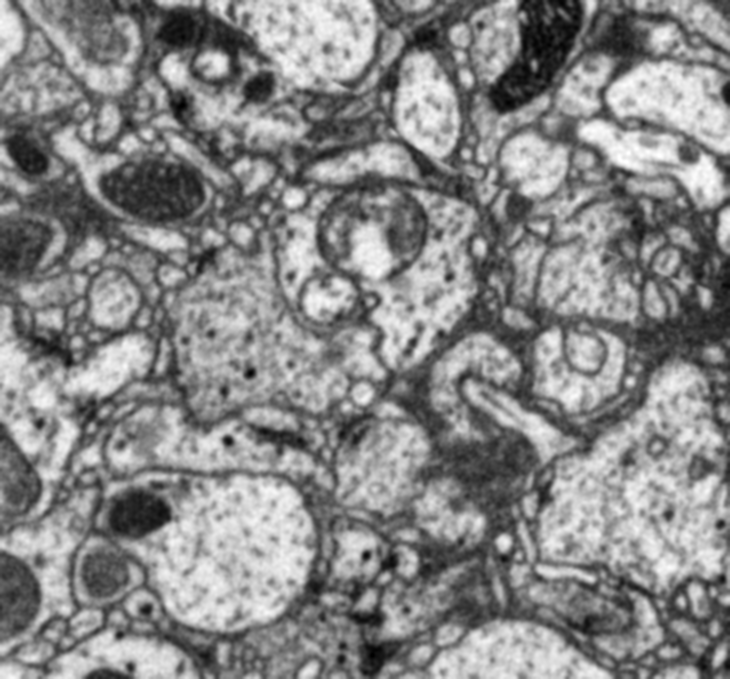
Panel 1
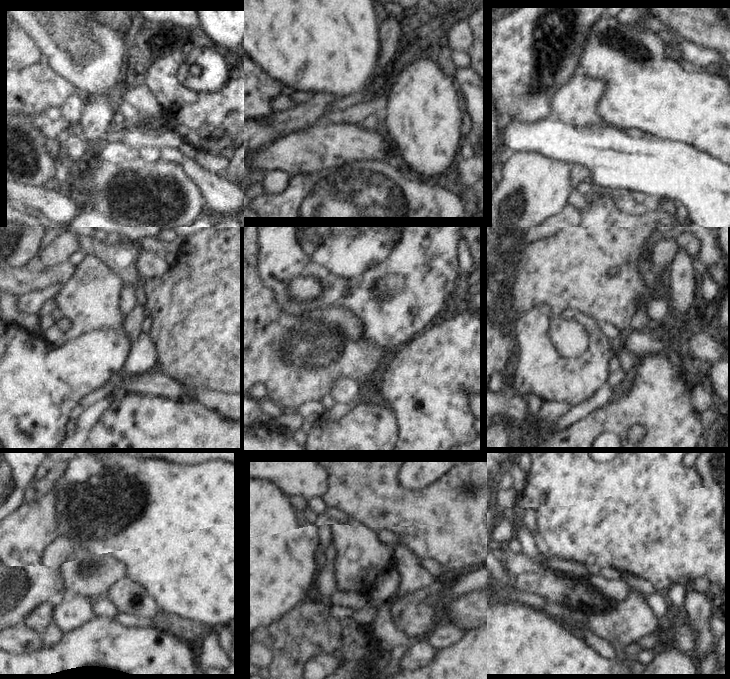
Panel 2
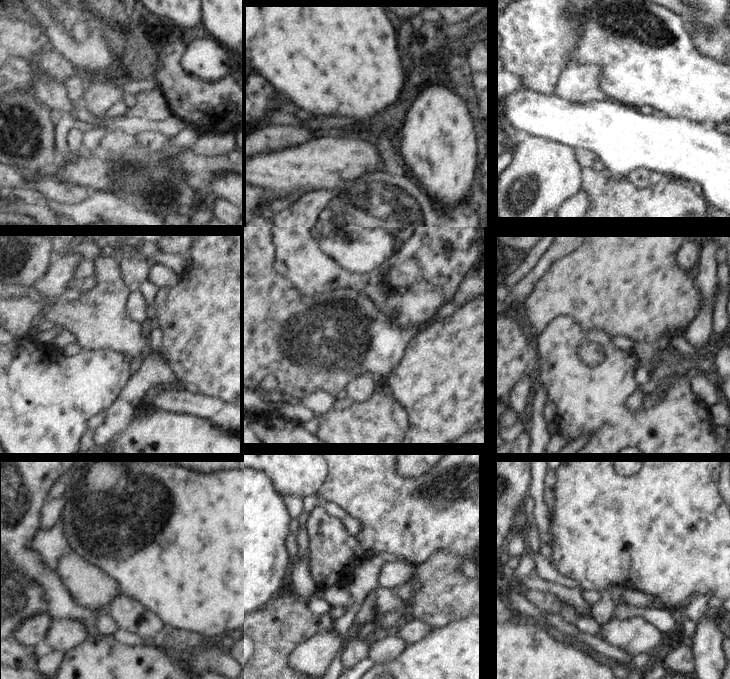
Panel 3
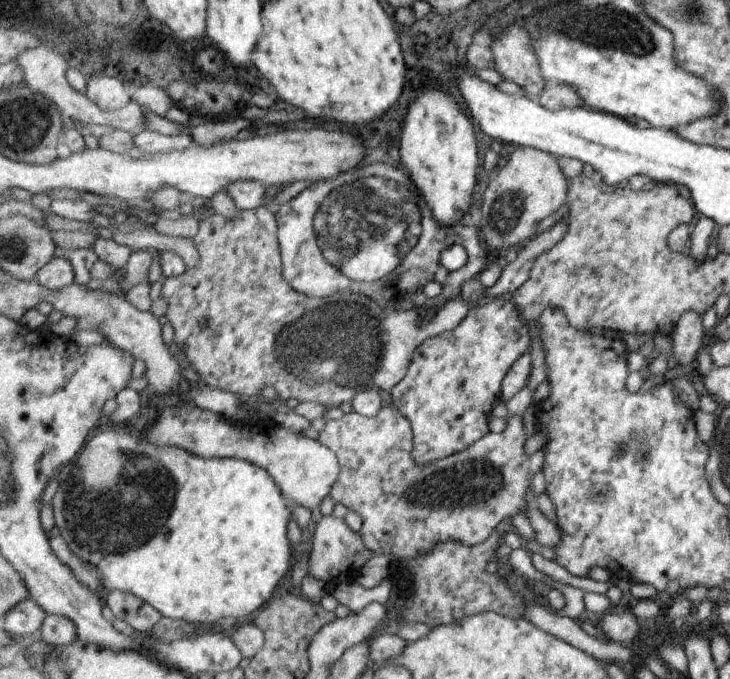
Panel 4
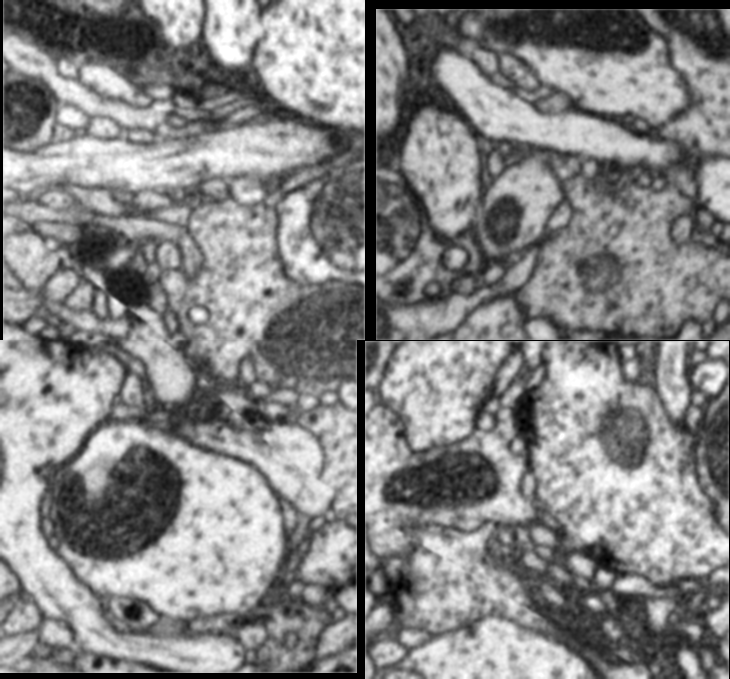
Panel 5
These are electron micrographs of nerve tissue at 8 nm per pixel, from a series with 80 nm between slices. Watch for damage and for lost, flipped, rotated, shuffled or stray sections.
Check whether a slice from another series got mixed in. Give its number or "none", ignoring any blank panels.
none

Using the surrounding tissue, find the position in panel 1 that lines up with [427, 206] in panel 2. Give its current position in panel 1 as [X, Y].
[449, 220]

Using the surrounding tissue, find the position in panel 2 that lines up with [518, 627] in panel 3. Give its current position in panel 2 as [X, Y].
[511, 612]

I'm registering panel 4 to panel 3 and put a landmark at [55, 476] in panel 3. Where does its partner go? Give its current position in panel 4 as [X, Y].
[55, 467]

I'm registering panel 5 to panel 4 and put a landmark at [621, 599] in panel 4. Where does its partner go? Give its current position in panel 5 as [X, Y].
[610, 593]

